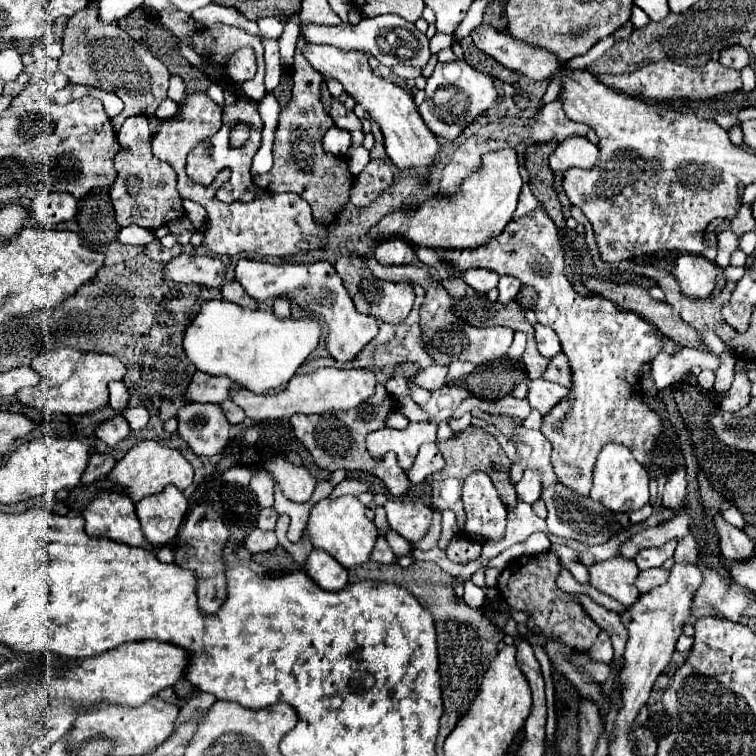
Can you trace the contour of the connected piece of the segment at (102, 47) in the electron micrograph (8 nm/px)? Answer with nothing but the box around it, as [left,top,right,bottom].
[58,2,168,132]

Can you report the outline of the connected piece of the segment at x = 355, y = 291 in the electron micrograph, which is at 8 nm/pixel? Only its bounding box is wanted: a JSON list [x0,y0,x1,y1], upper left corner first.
[336,256,414,324]

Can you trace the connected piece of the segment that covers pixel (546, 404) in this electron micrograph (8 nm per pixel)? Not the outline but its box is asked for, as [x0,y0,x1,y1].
[526,378,568,414]

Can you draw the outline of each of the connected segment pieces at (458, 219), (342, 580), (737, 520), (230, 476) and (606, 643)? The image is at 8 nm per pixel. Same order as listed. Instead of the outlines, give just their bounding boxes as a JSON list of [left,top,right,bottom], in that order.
[[372,148,522,250],[306,550,348,592],[722,506,746,530],[226,466,252,484],[588,630,612,662]]

